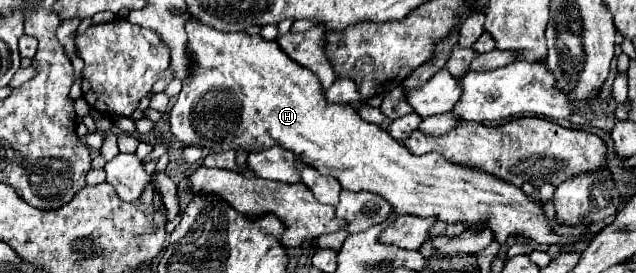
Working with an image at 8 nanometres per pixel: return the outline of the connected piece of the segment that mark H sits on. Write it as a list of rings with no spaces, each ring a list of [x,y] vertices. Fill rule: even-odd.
[[[194,18],[189,19],[185,30],[186,52],[194,56],[194,72],[190,72],[190,82],[186,80],[186,84],[182,84],[182,92],[178,94],[178,100],[170,112],[170,130],[180,142],[198,148],[210,148],[212,152],[242,148],[248,154],[260,152],[270,146],[282,146],[286,150],[292,150],[296,156],[302,156],[300,160],[320,174],[330,174],[340,180],[344,190],[364,190],[386,198],[396,214],[412,214],[422,218],[436,216],[438,220],[448,224],[462,222],[464,228],[476,232],[490,228],[496,242],[500,244],[504,244],[510,236],[522,236],[546,246],[570,246],[590,238],[590,222],[560,224],[556,220],[554,224],[550,224],[544,216],[542,204],[526,196],[518,186],[496,180],[496,176],[484,170],[458,164],[454,166],[454,162],[442,158],[438,152],[414,156],[406,150],[404,144],[396,142],[378,124],[364,122],[350,104],[328,104],[322,96],[318,78],[310,70],[290,60],[274,40],[266,40],[260,34],[250,36],[246,32],[222,32]]]

